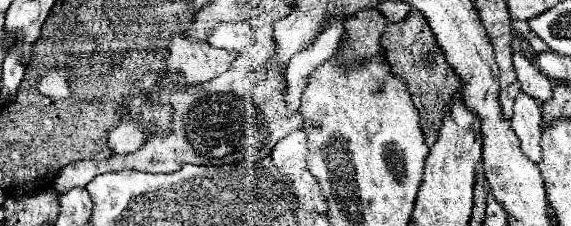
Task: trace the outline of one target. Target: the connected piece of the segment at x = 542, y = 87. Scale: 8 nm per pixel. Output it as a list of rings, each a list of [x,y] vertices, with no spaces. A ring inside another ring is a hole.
[[[513,53],[513,67],[515,67],[517,79],[521,83],[521,91],[525,95],[539,99],[543,103],[553,97],[549,79],[545,75],[541,75],[541,71],[531,61],[527,61],[521,53]]]

